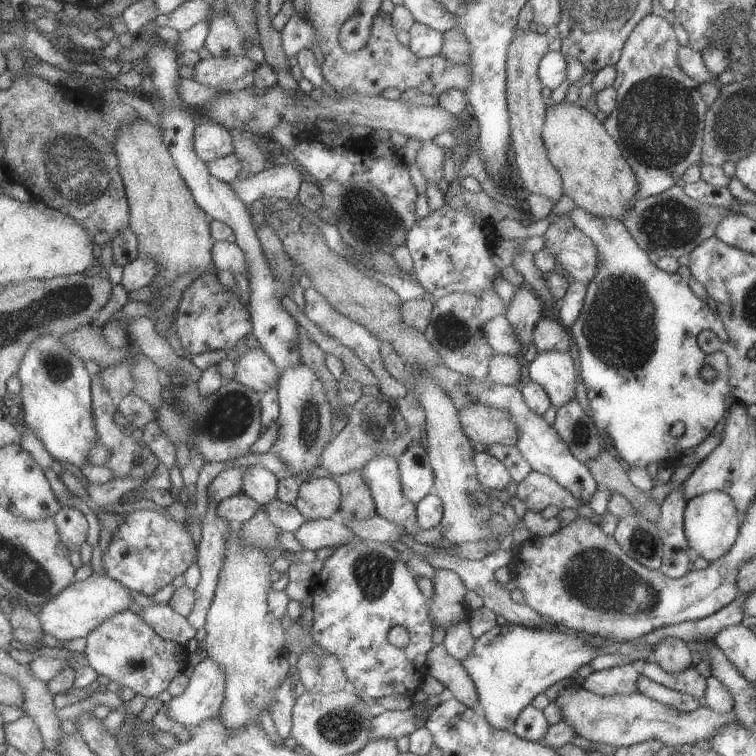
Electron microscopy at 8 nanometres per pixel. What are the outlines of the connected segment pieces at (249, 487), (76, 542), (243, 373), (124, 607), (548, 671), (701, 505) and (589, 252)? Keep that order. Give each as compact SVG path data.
M251 465L246 468L242 480L243 492L255 500L261 508L277 500L279 478L262 465Z
M64 506L54 518L58 524L60 535L65 544L72 549L79 549L79 546L89 536L89 520L79 509Z
M260 346L239 356L237 378L240 383L265 394L269 389L278 388L281 370Z
M95 573L87 580L77 581L68 586L47 604L44 604L38 616L45 633L60 641L73 641L73 638L79 638L79 636L87 638L91 631L101 626L107 619L117 613L129 611L133 602L135 603L135 598L128 586L111 578L111 575L107 573L102 575Z
M509 622L495 625L476 640L471 654L461 662L474 678L482 712L498 729L514 730L520 714L535 697L563 678L575 678L575 672L599 655L600 643L613 642L597 635L576 633L549 622L545 627L530 627Z
M707 491L687 500L683 516L682 527L688 547L694 556L701 556L713 562L723 556L735 542L741 517L735 505L726 492Z
M557 214L550 220L549 226L542 235L544 248L551 250L554 260L557 260L563 266L563 272L567 278L587 284L597 274L598 256L597 248L593 241L577 228L567 214Z

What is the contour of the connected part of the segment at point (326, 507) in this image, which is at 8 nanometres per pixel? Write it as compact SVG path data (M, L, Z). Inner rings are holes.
M317 477L299 484L296 505L308 519L338 518L341 512L342 488L335 477Z

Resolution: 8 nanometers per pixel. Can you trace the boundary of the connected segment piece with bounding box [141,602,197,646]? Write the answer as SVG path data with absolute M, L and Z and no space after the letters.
M159 603L144 608L141 616L164 638L187 646L197 629L189 622L188 617L173 610L170 603Z

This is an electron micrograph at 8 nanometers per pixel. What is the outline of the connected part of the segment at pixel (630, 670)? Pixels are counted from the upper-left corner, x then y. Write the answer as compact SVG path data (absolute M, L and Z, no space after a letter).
M632 664L593 671L583 679L582 686L598 695L628 695L636 692L638 672Z

